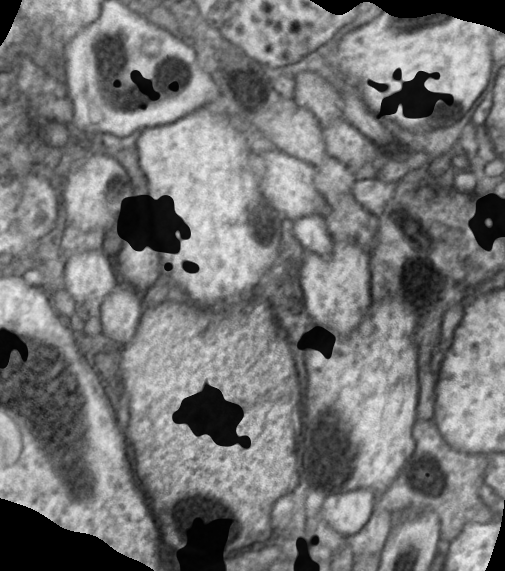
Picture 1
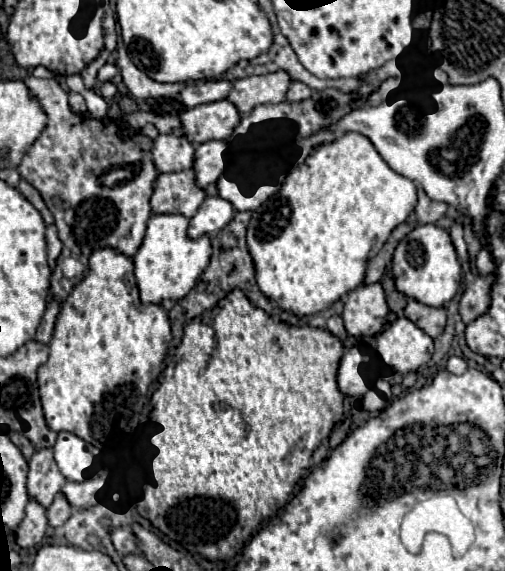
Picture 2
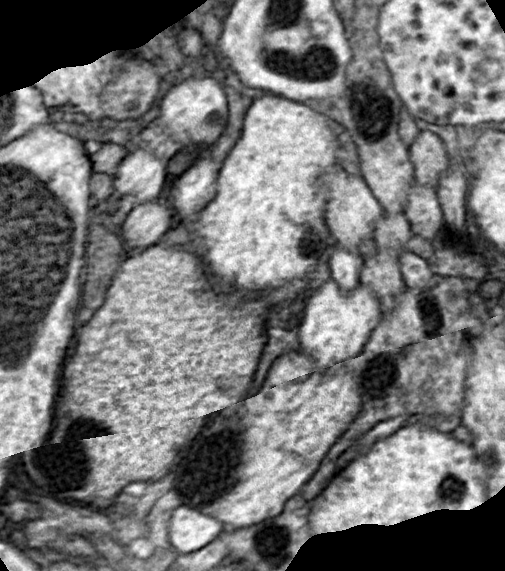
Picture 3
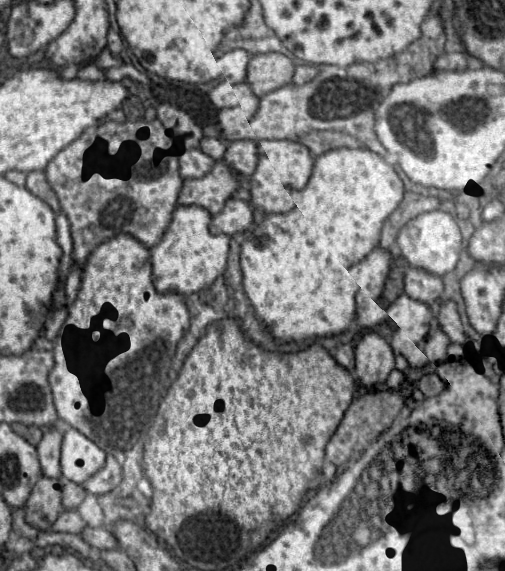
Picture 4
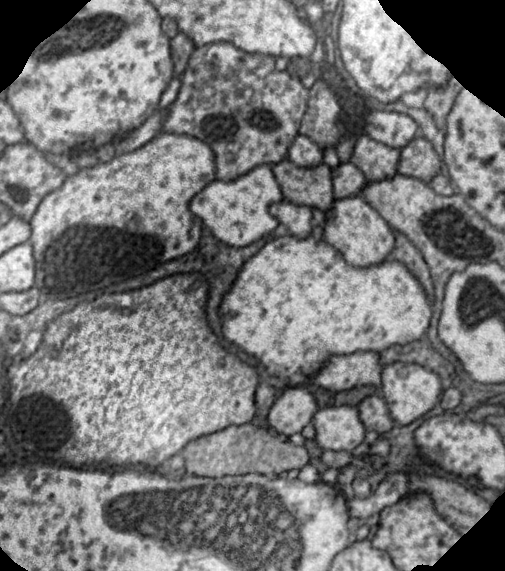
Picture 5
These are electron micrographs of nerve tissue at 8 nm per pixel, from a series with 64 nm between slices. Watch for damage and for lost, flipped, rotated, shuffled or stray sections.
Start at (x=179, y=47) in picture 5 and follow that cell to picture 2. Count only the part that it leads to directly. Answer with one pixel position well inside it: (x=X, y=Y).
(x=25, y=189)

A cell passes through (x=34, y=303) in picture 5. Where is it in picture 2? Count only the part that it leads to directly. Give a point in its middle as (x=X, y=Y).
(x=85, y=495)

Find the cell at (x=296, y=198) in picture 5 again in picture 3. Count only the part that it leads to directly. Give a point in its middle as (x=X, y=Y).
(x=381, y=274)

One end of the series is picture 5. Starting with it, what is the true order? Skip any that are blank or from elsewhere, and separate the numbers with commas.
5, 4, 3, 1, 2

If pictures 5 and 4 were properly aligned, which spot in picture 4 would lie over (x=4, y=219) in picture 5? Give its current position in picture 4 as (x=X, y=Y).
(x=37, y=426)

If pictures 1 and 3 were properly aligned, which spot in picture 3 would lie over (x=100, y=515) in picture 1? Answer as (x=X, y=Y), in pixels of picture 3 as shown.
(x=11, y=383)

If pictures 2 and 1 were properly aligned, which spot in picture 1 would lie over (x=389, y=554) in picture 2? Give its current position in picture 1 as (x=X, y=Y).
(x=20, y=479)

